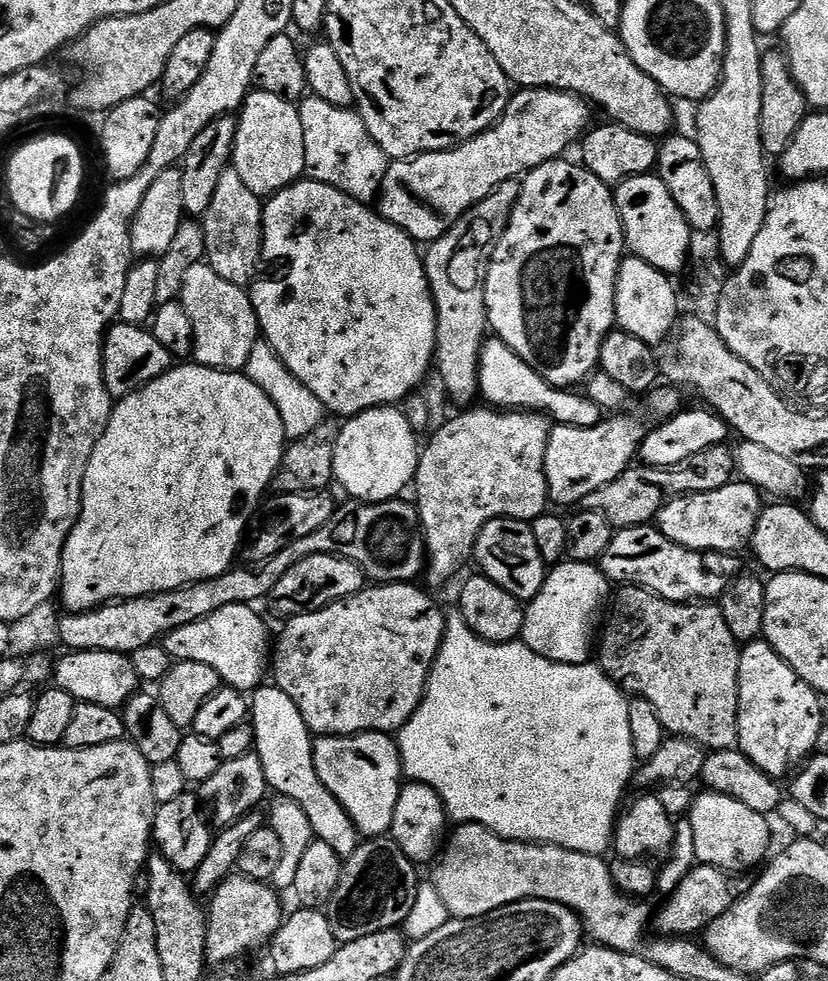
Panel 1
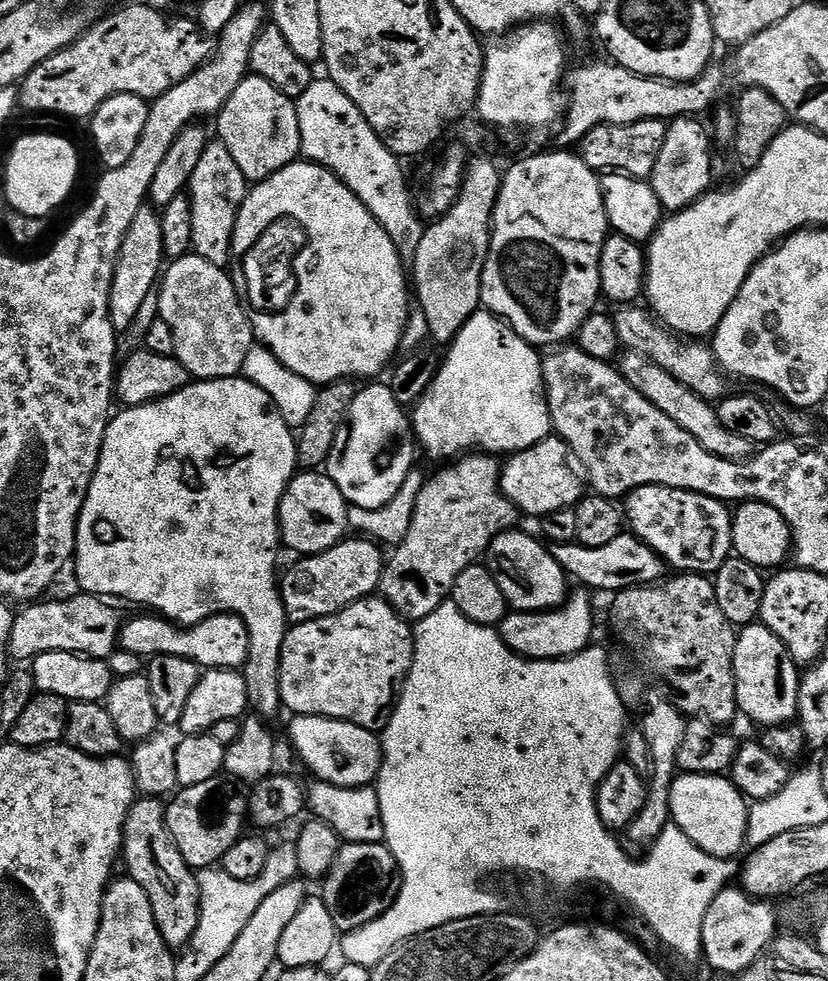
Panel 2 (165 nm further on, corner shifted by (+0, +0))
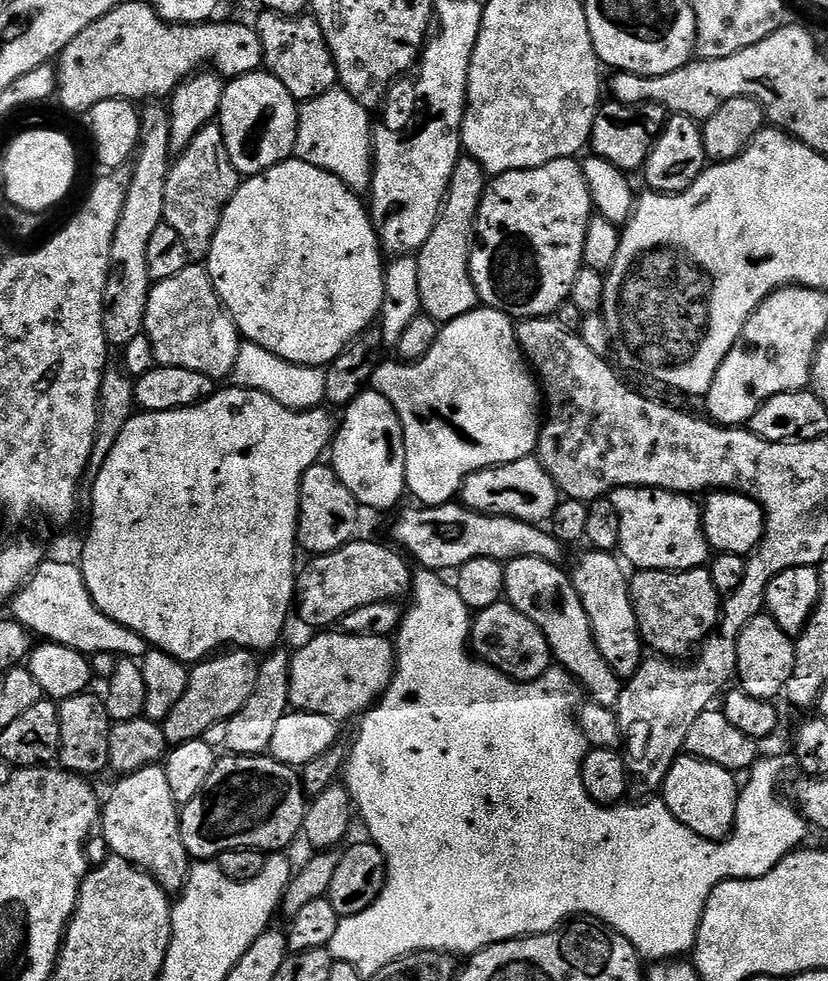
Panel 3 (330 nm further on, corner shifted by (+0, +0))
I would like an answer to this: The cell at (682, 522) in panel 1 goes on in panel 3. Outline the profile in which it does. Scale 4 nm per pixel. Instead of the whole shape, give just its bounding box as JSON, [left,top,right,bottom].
[610,488,710,572]

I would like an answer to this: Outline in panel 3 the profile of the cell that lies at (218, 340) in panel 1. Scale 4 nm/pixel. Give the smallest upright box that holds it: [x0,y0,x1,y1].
[143,262,242,382]

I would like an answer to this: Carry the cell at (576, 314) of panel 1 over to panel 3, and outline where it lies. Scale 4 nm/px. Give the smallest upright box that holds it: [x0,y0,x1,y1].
[468,159,594,320]

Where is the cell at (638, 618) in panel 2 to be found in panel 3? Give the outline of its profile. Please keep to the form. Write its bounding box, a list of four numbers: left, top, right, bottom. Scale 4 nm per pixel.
[628,568,722,658]

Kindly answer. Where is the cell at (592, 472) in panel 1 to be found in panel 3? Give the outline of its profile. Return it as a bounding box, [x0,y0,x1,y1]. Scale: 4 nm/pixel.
[458,458,562,524]

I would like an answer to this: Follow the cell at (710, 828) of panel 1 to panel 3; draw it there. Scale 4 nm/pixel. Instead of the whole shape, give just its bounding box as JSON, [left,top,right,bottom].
[662,754,741,842]

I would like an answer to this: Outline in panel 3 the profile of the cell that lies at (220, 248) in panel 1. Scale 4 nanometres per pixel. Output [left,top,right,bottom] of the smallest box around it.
[164,122,241,262]

